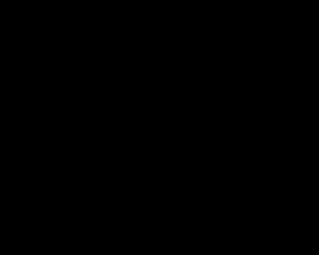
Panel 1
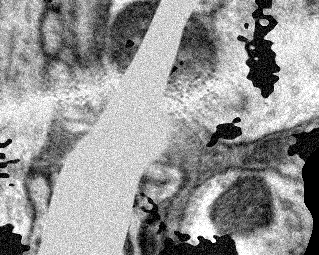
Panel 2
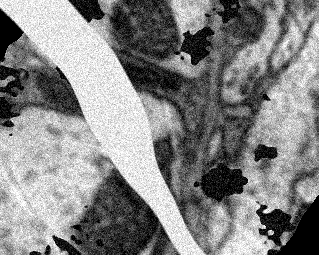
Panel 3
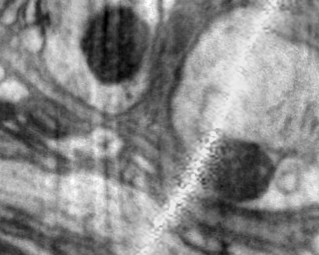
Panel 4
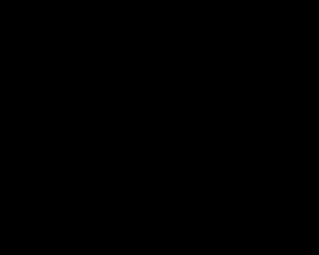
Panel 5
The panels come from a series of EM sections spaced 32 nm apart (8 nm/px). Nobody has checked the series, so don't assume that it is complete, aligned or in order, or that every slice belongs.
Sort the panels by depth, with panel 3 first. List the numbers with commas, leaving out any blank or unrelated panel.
3, 2, 4

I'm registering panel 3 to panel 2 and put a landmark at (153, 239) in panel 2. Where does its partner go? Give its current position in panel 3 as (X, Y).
(246, 23)

